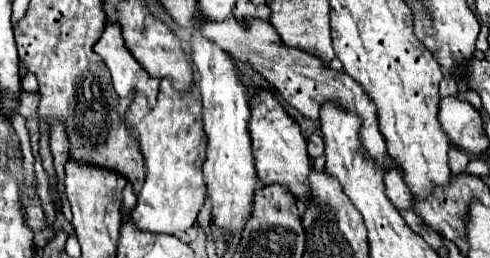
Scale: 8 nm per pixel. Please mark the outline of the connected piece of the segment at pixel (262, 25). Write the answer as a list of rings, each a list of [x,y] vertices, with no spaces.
[[[230,18],[230,22],[214,22],[214,26],[206,26],[206,36],[214,38],[214,42],[218,42],[218,46],[226,46],[226,50],[230,50],[240,62],[246,62],[256,72],[260,72],[274,88],[280,90],[284,100],[292,108],[302,112],[306,118],[318,120],[318,112],[324,106],[324,102],[328,102],[328,100],[336,100],[346,110],[362,116],[360,134],[362,134],[362,142],[364,142],[366,150],[378,162],[382,162],[386,168],[394,166],[390,162],[390,156],[386,154],[386,142],[378,130],[376,106],[370,102],[366,92],[344,70],[334,70],[330,66],[324,66],[316,56],[312,56],[304,50],[286,46],[278,38],[274,26],[270,22],[262,22],[262,20],[250,20],[248,28],[240,26],[236,22],[236,18]]]

